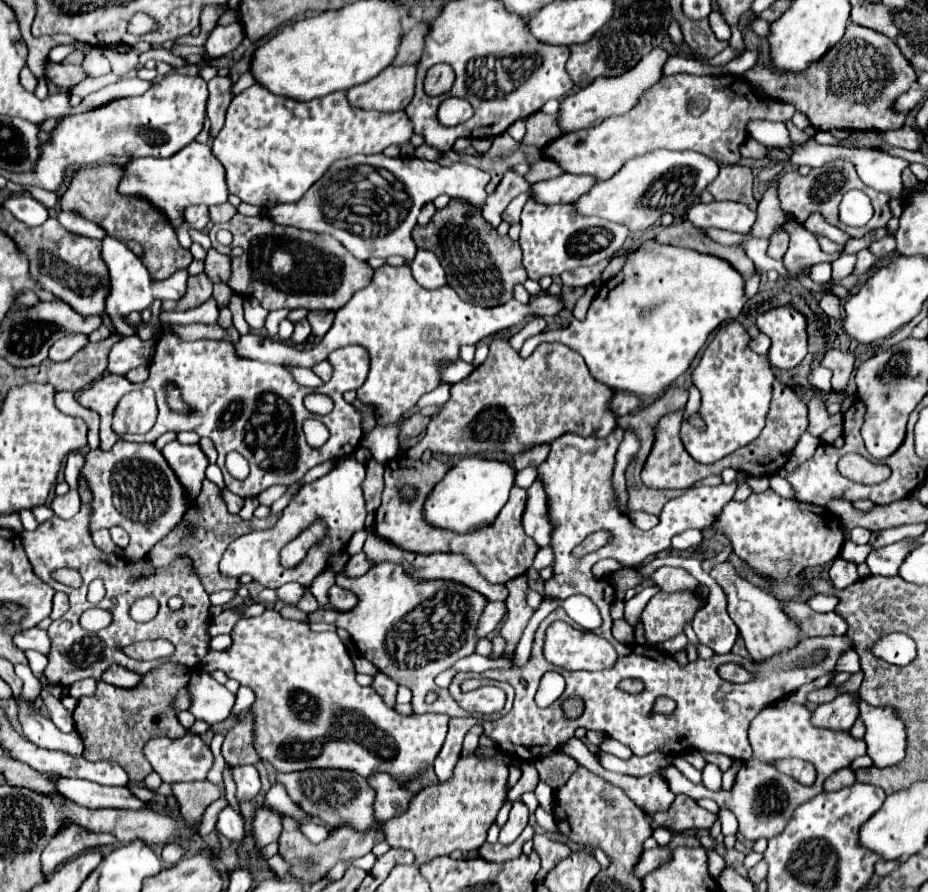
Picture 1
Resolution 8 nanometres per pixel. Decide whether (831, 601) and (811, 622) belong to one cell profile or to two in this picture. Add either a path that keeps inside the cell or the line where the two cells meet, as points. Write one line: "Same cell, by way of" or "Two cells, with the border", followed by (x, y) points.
Two cells, with the border (804, 599), (805, 603), (816, 612), (828, 613), (835, 611)

